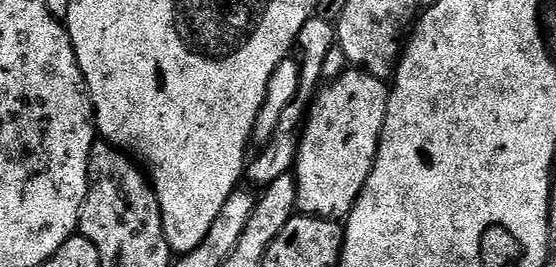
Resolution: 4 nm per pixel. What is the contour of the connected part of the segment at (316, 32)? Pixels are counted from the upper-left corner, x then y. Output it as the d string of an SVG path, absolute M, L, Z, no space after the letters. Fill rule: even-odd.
M321 16L310 17L305 23L305 27L301 27L297 49L298 52L303 52L303 59L301 58L298 62L300 69L299 93L282 112L277 121L275 134L262 150L264 153L256 161L254 158L246 166L245 181L248 186L266 187L269 183L273 183L273 179L281 179L281 175L291 173L294 170L299 150L299 135L304 121L307 120L307 110L311 108L311 102L320 88L321 82L339 78L349 67L345 59L345 51L337 45L336 26Z

